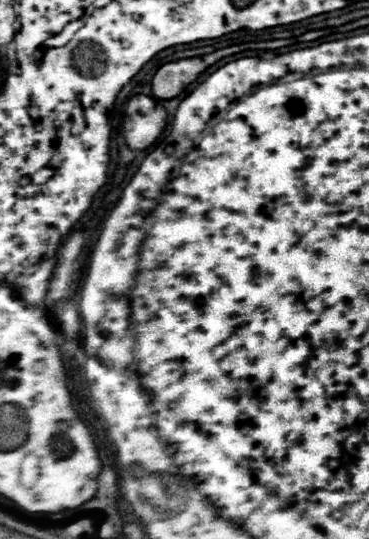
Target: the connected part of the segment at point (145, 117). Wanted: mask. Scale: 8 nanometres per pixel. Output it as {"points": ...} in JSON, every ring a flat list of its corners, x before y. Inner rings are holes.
{"points":[[135,95,129,99,125,109,123,135,131,149,151,147,163,133,165,125,167,111,157,99,149,95]]}

